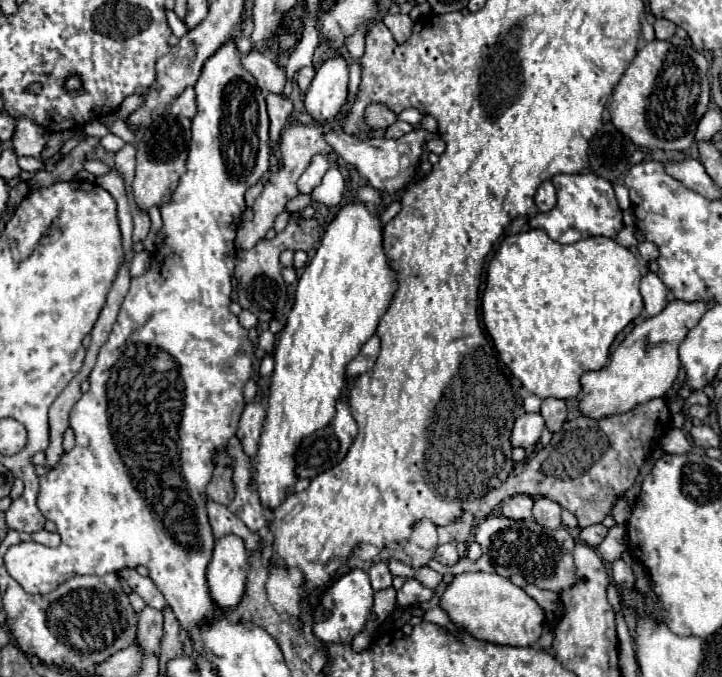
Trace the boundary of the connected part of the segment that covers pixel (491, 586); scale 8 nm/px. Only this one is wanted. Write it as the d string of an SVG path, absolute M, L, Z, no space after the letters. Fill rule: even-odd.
M467 572L453 578L439 600L449 620L469 636L497 646L535 646L541 636L543 610L507 578L485 572Z

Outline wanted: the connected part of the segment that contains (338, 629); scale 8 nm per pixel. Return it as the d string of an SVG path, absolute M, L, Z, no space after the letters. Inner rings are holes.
M355 568L349 574L341 576L327 592L321 596L321 604L315 608L313 618L313 632L317 638L321 638L325 644L351 644L351 640L365 628L371 610L373 610L373 588L369 582L369 576Z

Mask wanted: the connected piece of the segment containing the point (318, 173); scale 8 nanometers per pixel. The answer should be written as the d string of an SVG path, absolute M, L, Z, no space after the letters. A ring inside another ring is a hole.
M315 156L313 162L309 164L309 168L305 170L303 178L301 178L299 190L301 190L303 194L309 194L309 192L311 192L311 190L321 182L323 174L327 172L327 168L329 168L329 160L327 160L325 156ZM303 182L305 182L305 188L303 188Z

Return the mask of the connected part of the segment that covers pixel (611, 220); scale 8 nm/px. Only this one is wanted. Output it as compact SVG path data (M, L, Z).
M557 174L553 176L553 186L557 188L557 206L549 212L533 216L529 220L531 228L545 230L547 236L559 244L575 244L589 236L613 238L623 228L613 186L605 178L597 174Z

